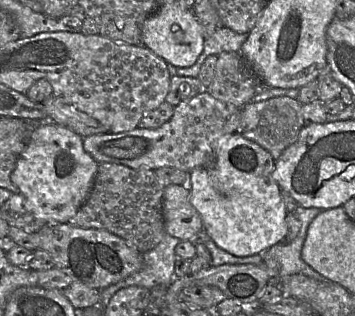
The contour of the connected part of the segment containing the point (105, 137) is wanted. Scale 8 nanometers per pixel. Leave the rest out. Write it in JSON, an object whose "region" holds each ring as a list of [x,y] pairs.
{"region":[[[205,89],[174,107],[169,121],[157,129],[135,128],[123,133],[106,133],[83,138],[84,150],[98,163],[113,163],[132,169],[156,170],[173,167],[190,173],[202,165],[215,166],[217,146],[236,133],[241,109],[214,98]]]}

